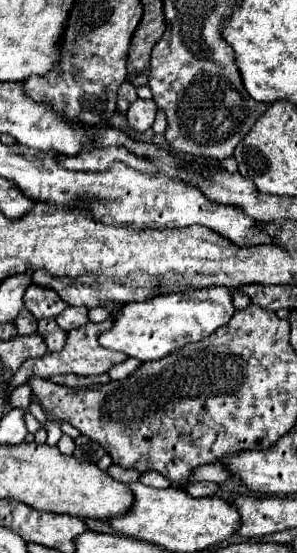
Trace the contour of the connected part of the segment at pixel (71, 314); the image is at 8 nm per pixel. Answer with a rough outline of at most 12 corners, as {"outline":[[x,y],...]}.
{"outline":[[66,308],[56,316],[62,330],[70,332],[90,322],[88,308]]}

